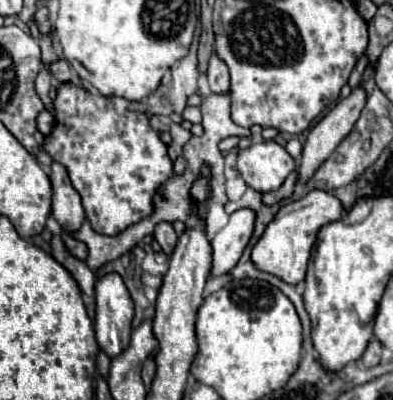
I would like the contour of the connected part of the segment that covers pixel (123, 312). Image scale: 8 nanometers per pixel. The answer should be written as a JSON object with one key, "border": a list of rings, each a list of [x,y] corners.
{"border":[[[119,274],[103,276],[95,286],[95,334],[109,358],[119,356],[131,338],[133,302]]]}

